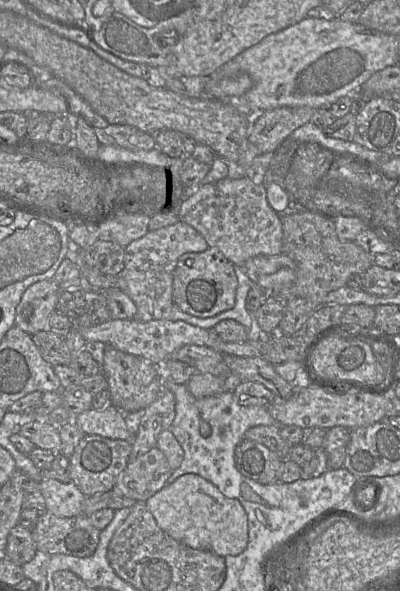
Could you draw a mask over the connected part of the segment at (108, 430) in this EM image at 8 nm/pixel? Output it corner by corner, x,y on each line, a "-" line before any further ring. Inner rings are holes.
112,404
101,410
84,411
75,417
73,422
85,434
126,441
132,441
134,438
127,429
125,414

